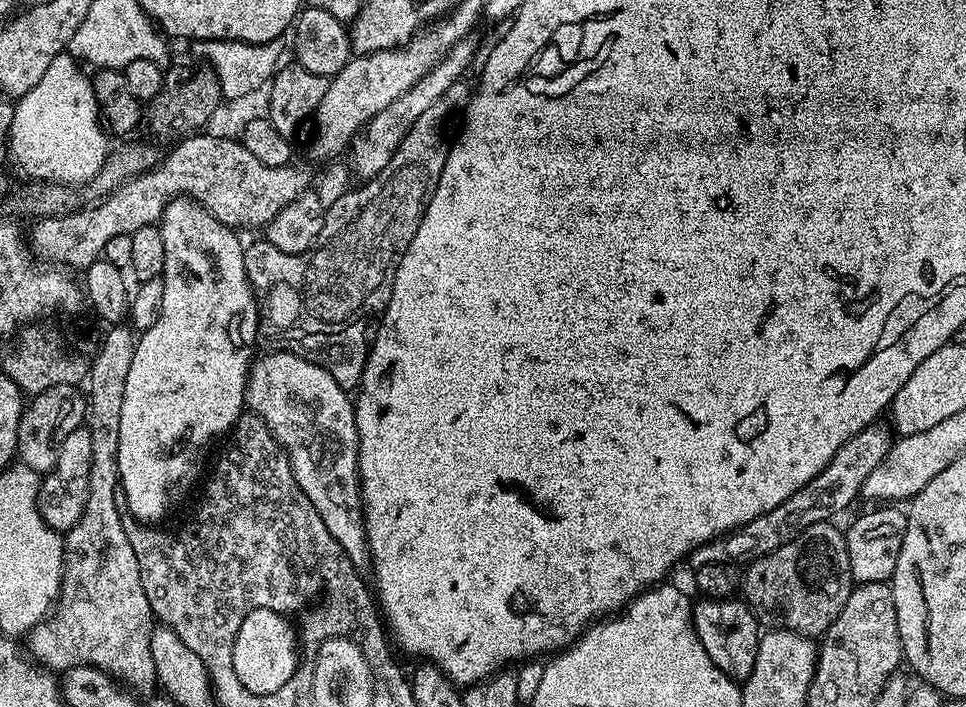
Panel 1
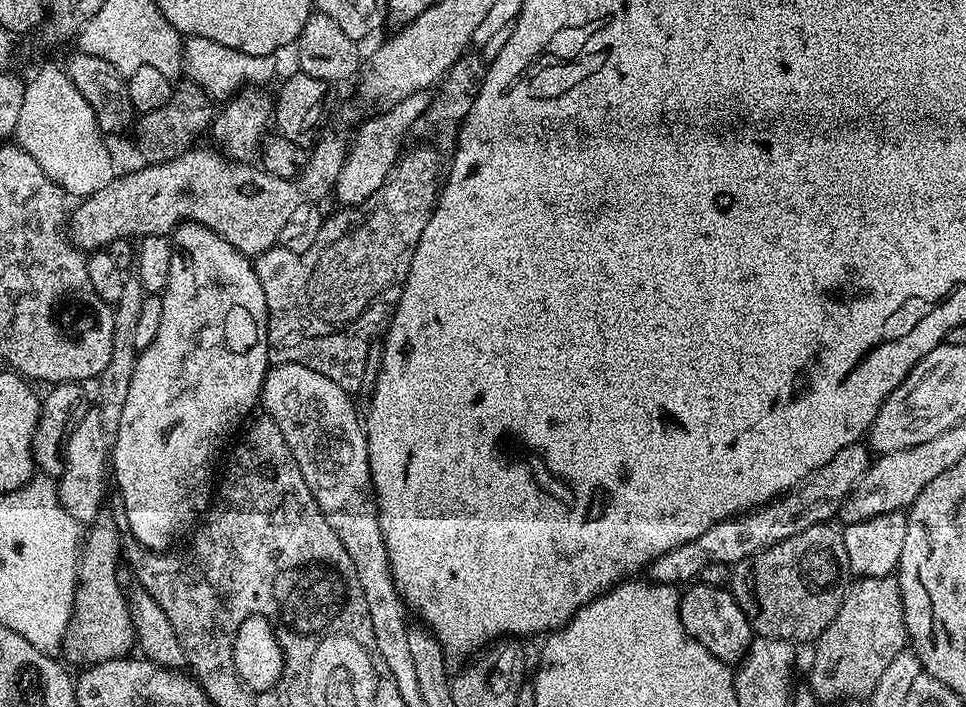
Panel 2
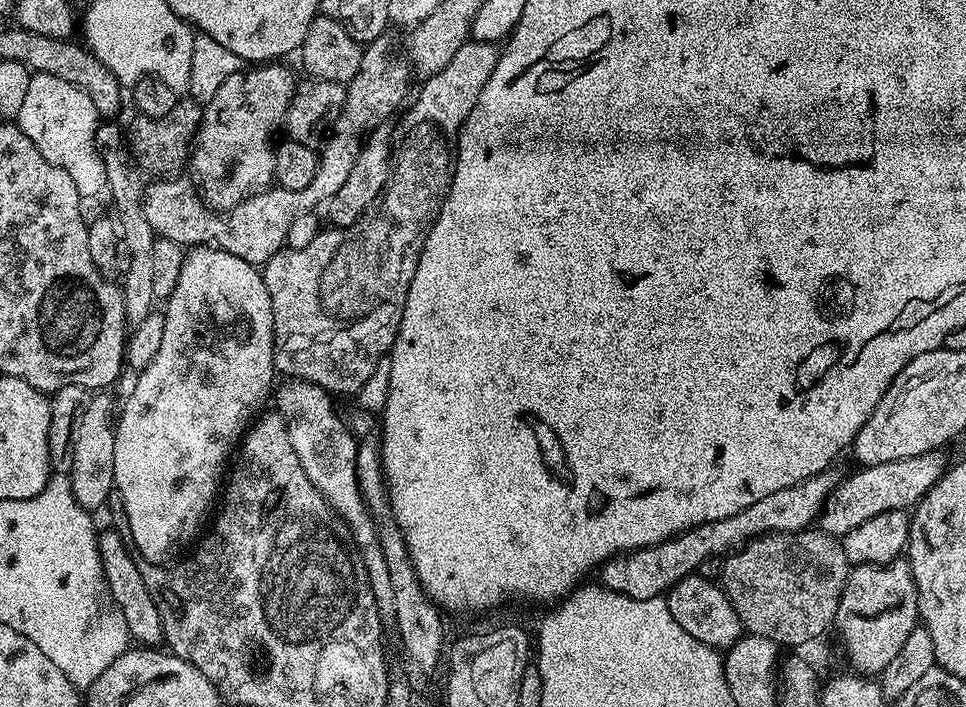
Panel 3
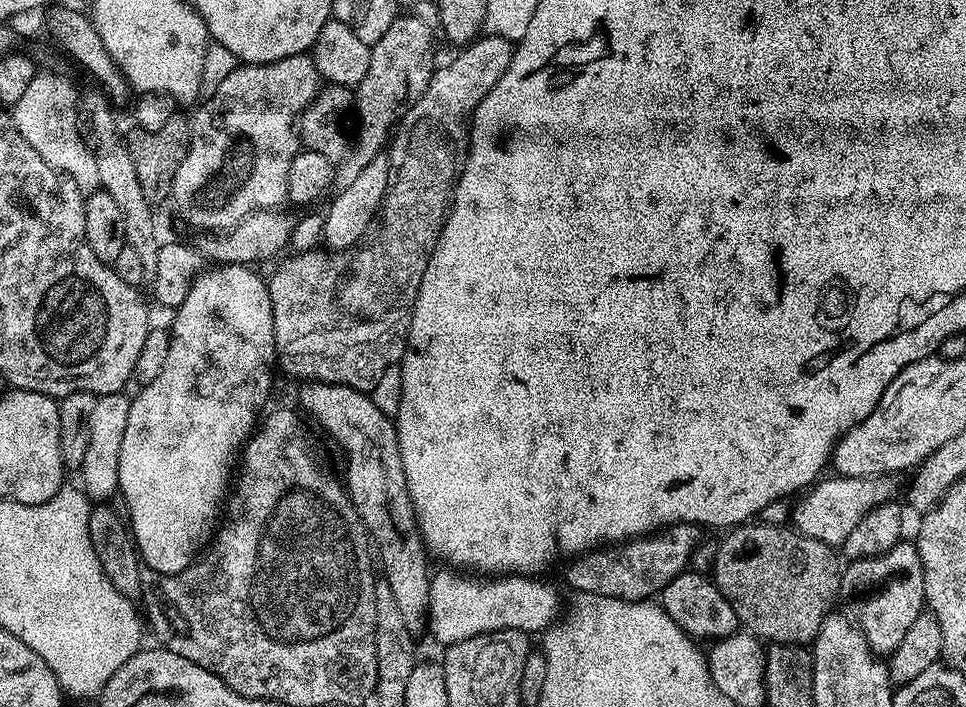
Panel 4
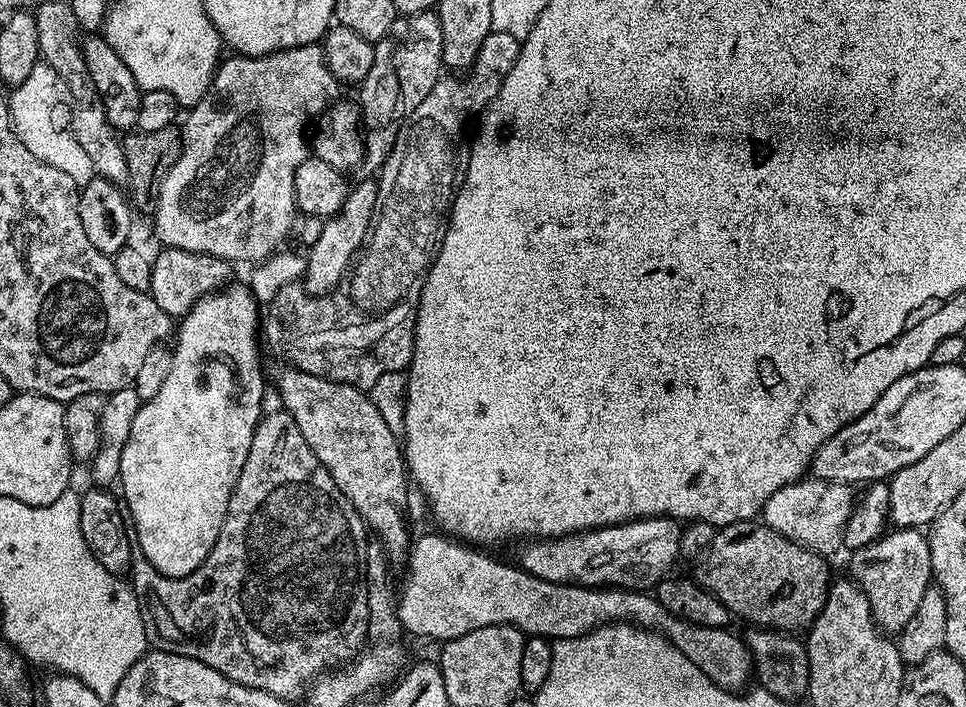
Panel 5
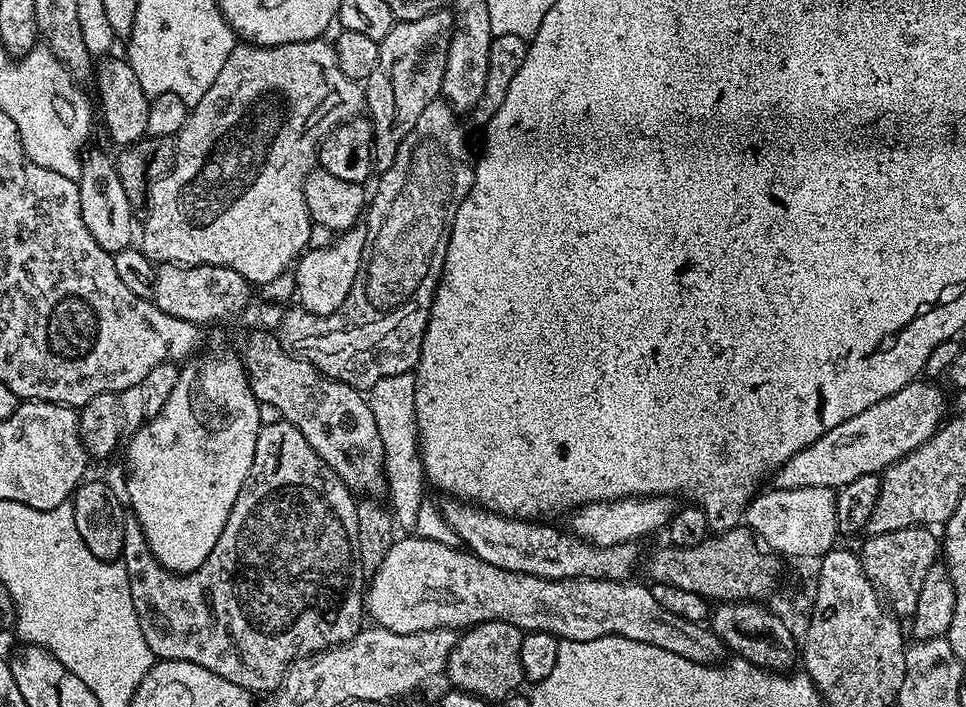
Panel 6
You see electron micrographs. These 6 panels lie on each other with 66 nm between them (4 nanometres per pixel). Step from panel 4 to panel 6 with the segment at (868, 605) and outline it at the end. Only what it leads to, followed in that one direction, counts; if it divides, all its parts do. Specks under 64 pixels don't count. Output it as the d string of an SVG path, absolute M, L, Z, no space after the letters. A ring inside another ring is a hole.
M917 526L914 528L903 528L902 530L890 530L886 534L878 534L877 536L868 536L865 544L858 548L858 555L862 562L862 570L866 574L866 578L872 580L872 584L880 593L885 605L897 617L911 618L916 613L918 606L918 594L922 591L922 578L926 578L926 574L930 571L930 566L937 563L938 560L938 536L936 536L931 527Z

